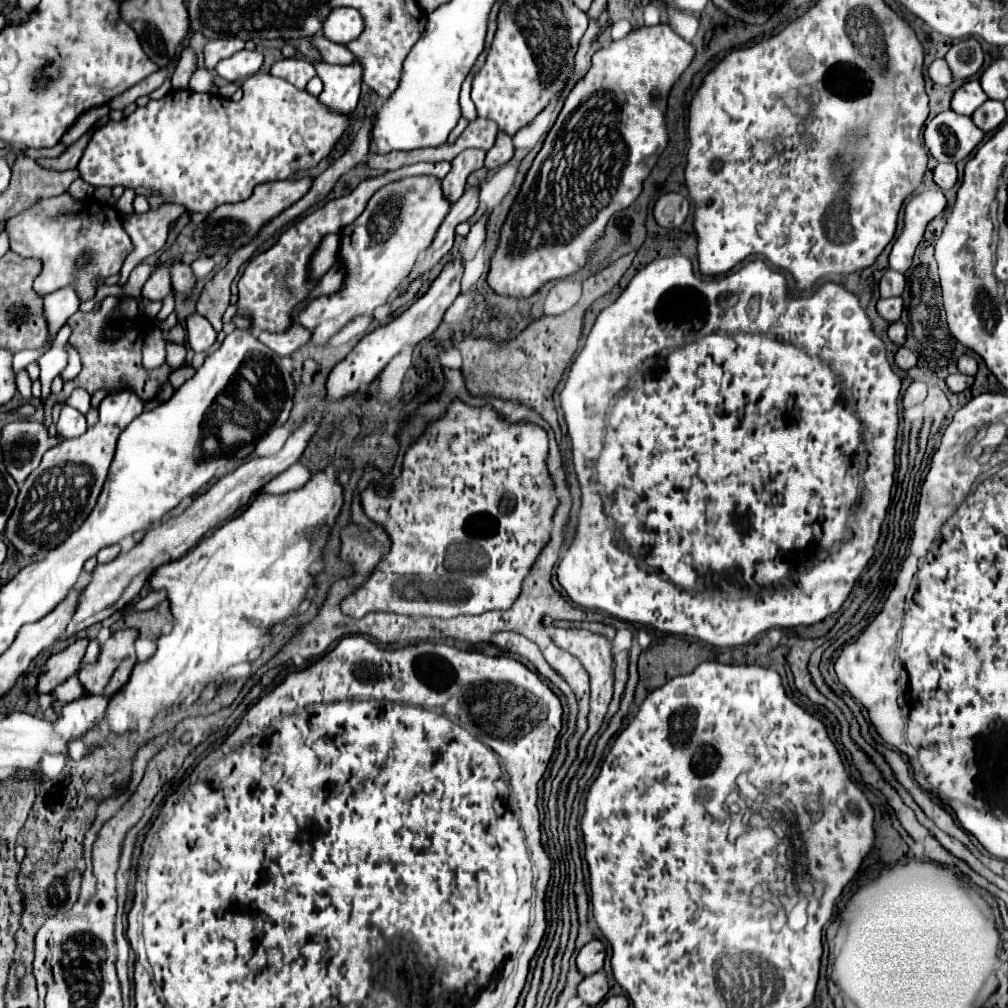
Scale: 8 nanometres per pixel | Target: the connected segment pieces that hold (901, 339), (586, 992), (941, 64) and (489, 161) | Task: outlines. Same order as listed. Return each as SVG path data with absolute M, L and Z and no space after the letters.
M895 321L895 323L889 325L889 339L891 339L893 343L897 343L897 345L903 345L903 343L905 343L905 339L907 339L907 329L905 329L905 325L903 325L901 321Z
M597 971L595 975L589 975L585 977L579 987L577 987L577 995L583 999L585 1005L591 1005L591 1007L597 1007L605 995L607 995L607 975L605 971Z
M935 59L935 61L929 65L927 73L929 73L931 81L933 81L933 83L937 83L937 85L949 85L949 83L953 81L951 71L949 71L949 67L947 67L945 59Z
M499 131L497 135L497 141L493 145L491 151L487 151L487 157L485 157L485 167L489 171L495 171L497 167L505 165L509 159L513 157L513 143L511 143L511 137L503 131Z

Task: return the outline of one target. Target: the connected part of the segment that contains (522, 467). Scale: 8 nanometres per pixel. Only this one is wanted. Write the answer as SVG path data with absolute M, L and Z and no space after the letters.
M461 401L449 405L447 415L431 423L425 437L407 451L403 473L395 481L393 495L381 499L373 491L363 493L365 513L391 533L393 547L371 579L343 599L343 613L363 617L371 611L393 611L413 617L455 617L509 609L535 557L549 541L557 497L545 467L545 457L547 433L541 427L529 423L509 425L491 407L475 409Z

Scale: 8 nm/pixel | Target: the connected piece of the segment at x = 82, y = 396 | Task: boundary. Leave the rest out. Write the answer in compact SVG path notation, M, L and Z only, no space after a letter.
M76 388L66 401L66 404L85 415L91 406L91 396L82 388Z

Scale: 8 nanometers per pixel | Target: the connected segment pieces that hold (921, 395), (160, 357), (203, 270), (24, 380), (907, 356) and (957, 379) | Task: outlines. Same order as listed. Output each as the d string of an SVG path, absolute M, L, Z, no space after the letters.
M913 381L911 385L907 387L905 395L903 395L903 407L907 409L907 407L911 407L911 405L915 405L915 403L921 403L921 401L927 397L927 391L928 386L926 383Z
M151 329L143 345L143 369L151 371L165 363L165 337L161 329Z
M201 255L201 257L193 263L193 271L195 271L195 275L197 275L199 279L207 277L207 275L213 271L213 267L215 267L215 259L213 259L213 257L207 257L207 255Z
M21 371L17 375L17 391L21 393L23 399L31 399L31 381L27 377L27 371Z
M903 345L903 347L899 347L899 351L895 353L895 363L897 363L899 369L907 371L907 369L911 369L911 367L917 365L917 355L915 355L909 347Z
M953 373L947 377L947 387L955 393L961 393L965 391L967 387L973 385L973 377L971 375L963 375L963 373Z

